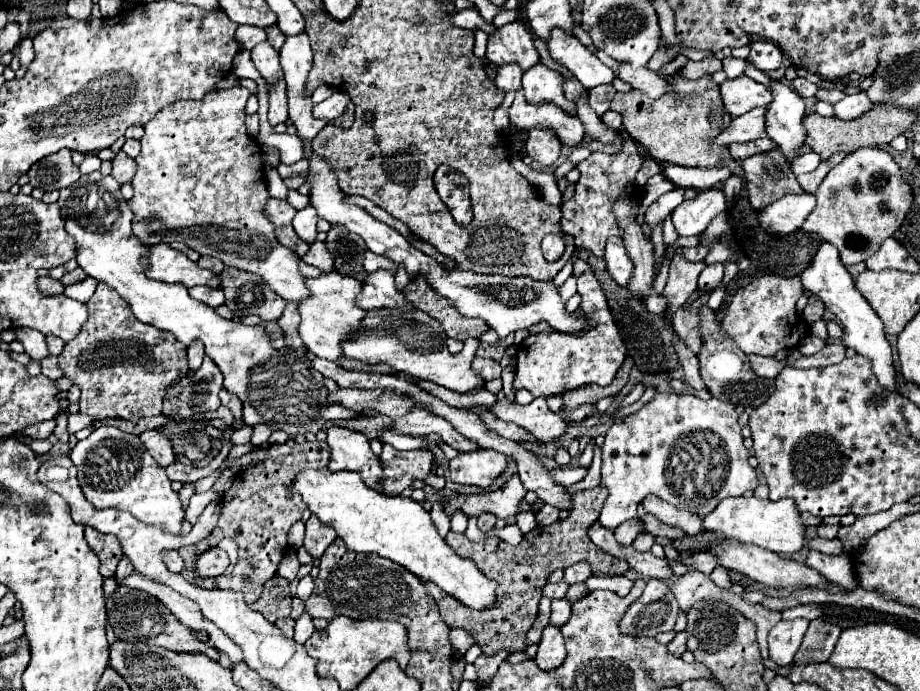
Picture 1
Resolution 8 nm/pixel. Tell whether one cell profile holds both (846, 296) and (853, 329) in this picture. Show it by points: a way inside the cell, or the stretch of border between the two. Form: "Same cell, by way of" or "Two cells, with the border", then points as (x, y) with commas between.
Same cell, by way of (852, 313)

